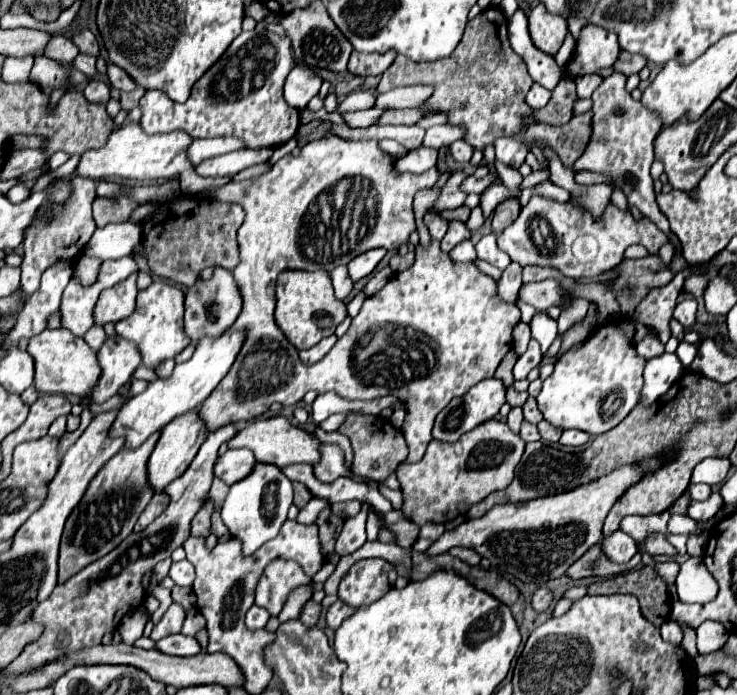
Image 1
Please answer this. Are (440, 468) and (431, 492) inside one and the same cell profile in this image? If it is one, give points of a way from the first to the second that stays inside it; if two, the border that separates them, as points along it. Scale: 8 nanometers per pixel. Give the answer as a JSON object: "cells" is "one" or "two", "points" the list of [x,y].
{"cells":"one","points":[[440,489]]}

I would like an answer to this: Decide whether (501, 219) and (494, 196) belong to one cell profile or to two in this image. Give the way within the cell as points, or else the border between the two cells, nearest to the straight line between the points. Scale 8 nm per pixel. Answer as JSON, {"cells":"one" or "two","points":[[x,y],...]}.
{"cells":"two","points":[[493,213],[495,208],[505,198],[515,196]]}

